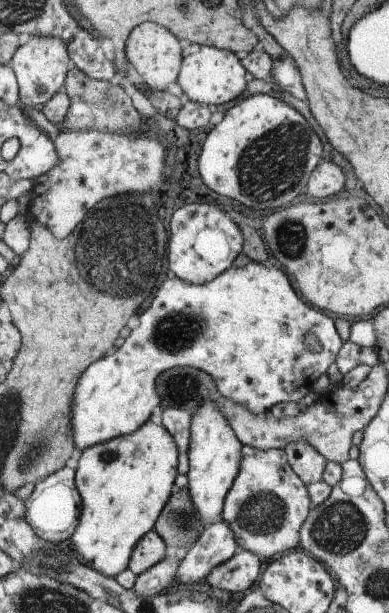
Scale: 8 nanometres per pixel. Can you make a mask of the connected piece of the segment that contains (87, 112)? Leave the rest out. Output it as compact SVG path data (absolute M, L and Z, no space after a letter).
M77 67L69 70L66 86L67 88L64 90L69 96L70 110L59 127L63 132L93 132L97 130L97 132L107 131L133 135L133 130L137 130L141 126L139 112L131 106L131 98L125 94L125 90L121 90L120 86L87 76Z

